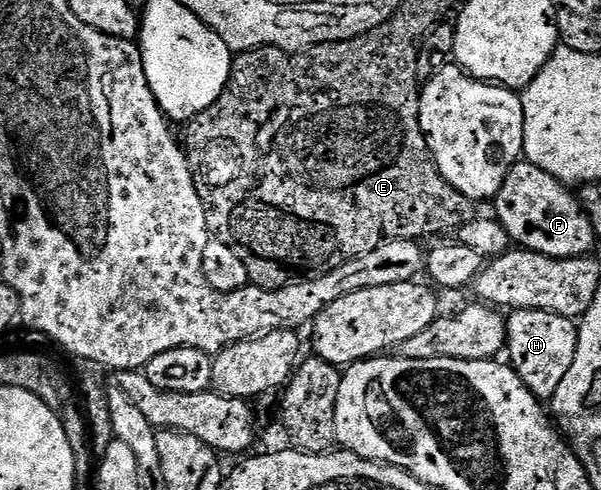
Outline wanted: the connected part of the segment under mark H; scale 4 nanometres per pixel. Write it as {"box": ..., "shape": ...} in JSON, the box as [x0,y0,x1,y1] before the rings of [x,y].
{"box":[505,309,579,401],"shape":[[[537,309],[511,311],[506,316],[507,339],[505,355],[521,381],[541,401],[550,401],[557,393],[557,385],[569,373],[579,344],[579,329],[574,319],[566,319],[557,313],[545,313]]]}

